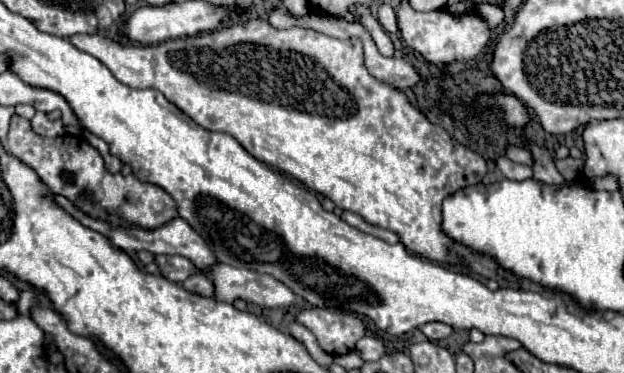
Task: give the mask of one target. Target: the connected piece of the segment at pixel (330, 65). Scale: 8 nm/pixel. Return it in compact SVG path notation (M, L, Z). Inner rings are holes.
M242 20L242 22L234 22L232 26L224 26L220 30L214 32L204 32L200 36L194 38L178 38L178 40L166 40L160 44L132 44L132 42L120 42L114 38L108 38L104 34L80 34L80 36L70 36L70 42L82 50L92 54L94 58L98 58L100 62L104 62L110 72L114 74L116 80L120 80L126 86L132 88L154 88L160 90L168 102L172 102L176 108L180 108L186 116L190 116L198 126L206 128L206 130L222 130L228 132L230 136L234 136L248 154L252 154L254 158L258 158L260 162L294 176L296 180L300 180L304 186L308 186L310 190L330 198L338 208L342 210L350 210L360 214L368 224L376 224L382 228L388 228L392 232L396 232L400 236L400 242L414 254L420 254L428 260L434 262L448 262L448 264L464 264L458 256L454 256L452 250L452 238L446 236L446 232L442 230L442 200L446 196L456 194L458 190L472 186L472 184L480 184L482 178L486 176L486 162L482 156L478 156L476 152L468 150L466 146L458 144L456 140L452 140L448 136L446 130L434 126L420 110L416 110L408 98L398 92L396 88L384 84L382 80L374 78L368 72L364 64L364 54L362 54L362 42L358 38L346 38L346 40L338 40L332 36L326 36L322 32L316 30L308 30L308 28L274 28L268 20Z

